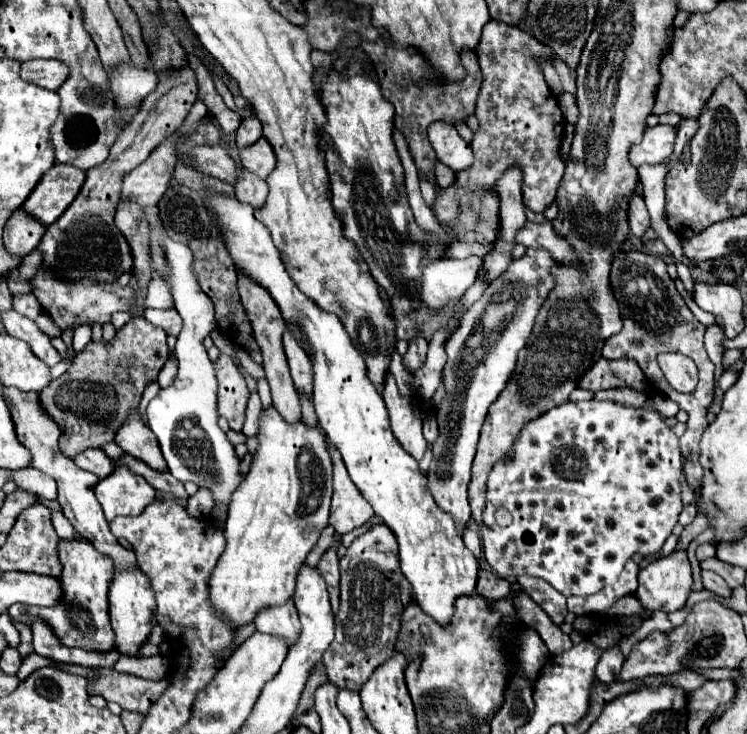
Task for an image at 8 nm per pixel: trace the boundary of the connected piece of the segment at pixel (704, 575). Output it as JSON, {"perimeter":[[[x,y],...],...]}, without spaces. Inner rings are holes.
{"perimeter":[[[701,570],[701,580],[703,580],[703,586],[707,590],[715,592],[717,596],[723,596],[723,598],[729,598],[731,596],[731,590],[727,588],[725,580],[719,574],[715,574],[711,570]]]}

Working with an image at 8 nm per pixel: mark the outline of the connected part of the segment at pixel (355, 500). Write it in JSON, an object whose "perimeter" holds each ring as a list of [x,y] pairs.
{"perimeter":[[[329,446],[329,454],[333,458],[333,502],[331,502],[331,518],[329,524],[345,534],[359,526],[363,526],[375,512],[371,504],[361,496],[361,492],[351,484],[351,478],[345,470],[341,454],[337,448]]]}

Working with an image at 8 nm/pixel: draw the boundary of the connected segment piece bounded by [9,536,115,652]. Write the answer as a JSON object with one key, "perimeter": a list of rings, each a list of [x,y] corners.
{"perimeter":[[[83,536],[79,538],[59,538],[57,544],[59,562],[63,566],[63,572],[59,576],[63,598],[53,608],[33,608],[25,604],[13,604],[9,608],[9,616],[13,622],[21,622],[31,626],[35,618],[39,616],[61,640],[63,646],[79,646],[89,640],[85,650],[97,650],[97,652],[109,652],[115,648],[115,634],[109,624],[109,612],[107,612],[107,588],[113,578],[113,560],[97,552],[97,548]]]}

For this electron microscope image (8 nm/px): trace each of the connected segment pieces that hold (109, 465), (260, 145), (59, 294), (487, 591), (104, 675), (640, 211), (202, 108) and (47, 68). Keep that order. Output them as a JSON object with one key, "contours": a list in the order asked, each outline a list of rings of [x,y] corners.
{"contours":[[[[87,448],[87,450],[83,450],[79,456],[73,458],[73,462],[75,462],[79,468],[83,468],[83,470],[87,470],[87,472],[93,472],[93,474],[99,476],[99,478],[105,478],[105,476],[109,476],[109,474],[115,470],[113,462],[111,462],[111,460],[107,458],[107,454],[105,454],[103,450],[99,450],[99,448]]],[[[259,138],[249,148],[239,148],[239,158],[241,158],[241,164],[249,172],[255,172],[263,180],[275,168],[275,150],[271,148],[271,144],[265,138]]],[[[47,270],[37,272],[37,276],[31,280],[35,286],[35,296],[39,300],[39,304],[43,306],[45,312],[49,312],[49,316],[53,318],[53,322],[65,330],[67,326],[79,326],[79,324],[105,324],[111,320],[113,312],[129,312],[135,292],[125,286],[121,288],[117,282],[113,284],[97,284],[91,280],[81,280],[75,284],[67,284],[61,280],[55,280],[55,276]]],[[[481,570],[479,580],[477,580],[477,594],[481,594],[483,598],[489,598],[489,600],[507,598],[507,596],[511,596],[511,582],[495,576],[489,570]]],[[[101,670],[99,680],[89,680],[89,694],[101,694],[105,700],[117,702],[123,710],[139,714],[147,714],[165,688],[167,678],[143,680],[131,674],[117,674],[115,670]]],[[[633,192],[631,194],[631,200],[629,200],[629,228],[631,228],[631,234],[635,236],[643,236],[645,230],[649,228],[649,214],[647,214],[647,206],[645,206],[645,200],[641,194]]],[[[197,100],[197,102],[193,104],[189,116],[187,116],[187,126],[195,126],[205,114],[207,114],[207,106],[205,106],[205,102],[203,102],[203,100]]],[[[29,60],[21,64],[23,80],[47,90],[57,90],[67,78],[67,66],[59,60]]]]}

